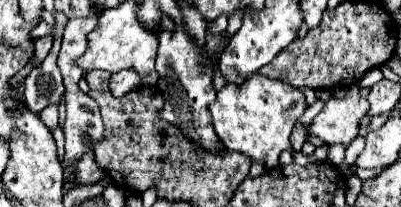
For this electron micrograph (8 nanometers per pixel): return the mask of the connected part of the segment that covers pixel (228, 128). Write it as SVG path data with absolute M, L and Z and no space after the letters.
M253 74L251 78L247 78L247 82L243 82L243 86L225 84L225 88L217 92L217 100L209 106L209 112L213 116L213 128L227 150L241 152L241 154L249 156L253 162L261 162L261 164L265 164L265 168L273 168L273 166L277 166L279 154L283 150L291 150L289 136L291 136L295 124L299 122L299 118L303 116L305 108L307 108L305 96L301 94L299 88L289 86L287 82L281 82L281 80L271 80L261 74Z

